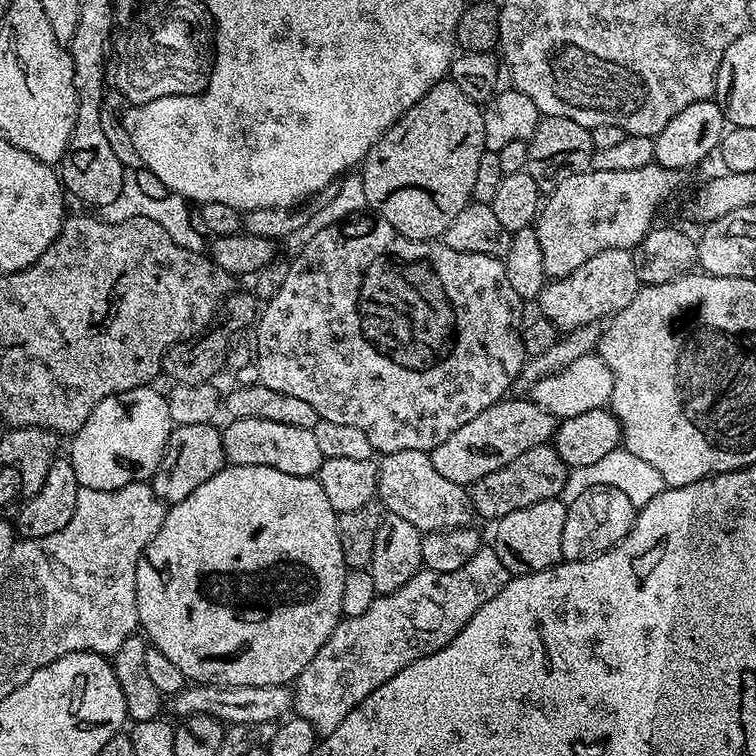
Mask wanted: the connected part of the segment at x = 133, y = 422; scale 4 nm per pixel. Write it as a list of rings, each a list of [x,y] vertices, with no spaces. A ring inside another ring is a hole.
[[[149,386],[102,398],[102,402],[94,406],[90,418],[82,422],[82,426],[70,440],[70,459],[80,486],[90,490],[118,490],[122,486],[151,481],[162,462],[173,427],[168,397],[156,394]]]

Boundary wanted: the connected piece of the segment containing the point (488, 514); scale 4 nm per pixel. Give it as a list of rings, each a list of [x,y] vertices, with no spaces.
[[[551,443],[534,446],[534,450],[526,450],[526,454],[518,454],[514,462],[506,462],[502,470],[494,470],[494,474],[486,474],[486,478],[478,478],[478,482],[467,489],[468,502],[477,517],[485,516],[489,522],[495,522],[506,514],[514,514],[514,510],[534,506],[534,502],[557,499],[564,491],[569,471]]]

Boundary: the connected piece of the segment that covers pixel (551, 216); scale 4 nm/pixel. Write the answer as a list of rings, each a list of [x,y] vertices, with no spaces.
[[[655,162],[642,166],[642,170],[598,170],[570,174],[566,182],[558,182],[553,192],[547,193],[534,225],[538,234],[538,246],[542,246],[542,266],[545,277],[557,280],[574,274],[582,262],[602,254],[602,250],[638,246],[642,238],[654,226],[656,208],[666,203],[680,188],[681,173],[675,168],[664,168]]]

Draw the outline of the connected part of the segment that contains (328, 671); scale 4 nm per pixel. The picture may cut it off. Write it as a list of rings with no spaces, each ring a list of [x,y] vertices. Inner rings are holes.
[[[482,546],[466,562],[466,566],[458,566],[458,570],[449,572],[429,572],[421,570],[406,582],[406,586],[398,586],[385,596],[377,595],[376,601],[366,610],[366,614],[358,614],[341,619],[339,626],[326,638],[322,650],[310,658],[310,662],[302,670],[302,674],[294,681],[294,712],[301,716],[321,737],[326,737],[382,682],[390,682],[398,670],[406,670],[410,662],[418,662],[418,658],[426,658],[426,654],[434,654],[442,650],[460,633],[502,590],[508,585],[510,574],[506,566],[502,566],[502,558],[498,558],[495,547]]]

